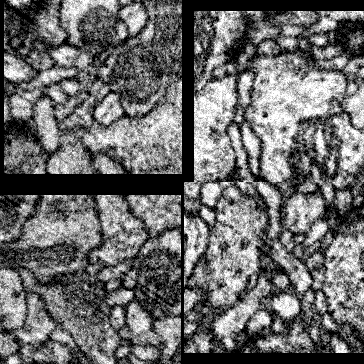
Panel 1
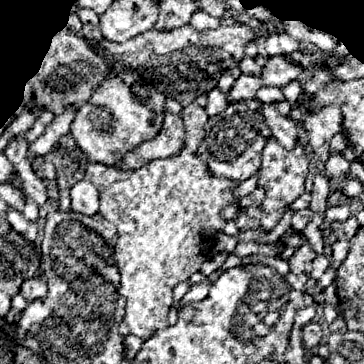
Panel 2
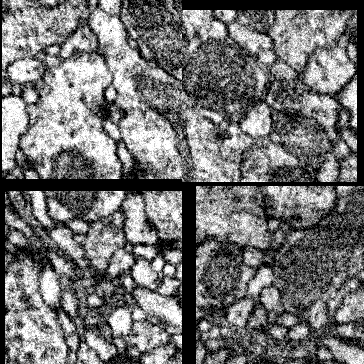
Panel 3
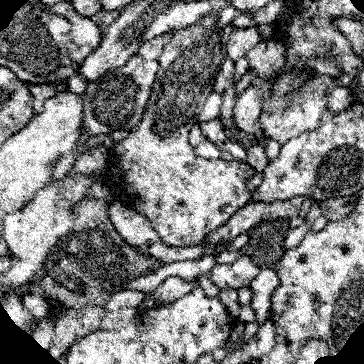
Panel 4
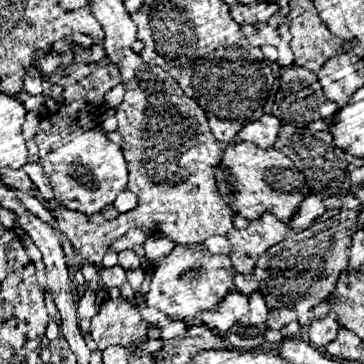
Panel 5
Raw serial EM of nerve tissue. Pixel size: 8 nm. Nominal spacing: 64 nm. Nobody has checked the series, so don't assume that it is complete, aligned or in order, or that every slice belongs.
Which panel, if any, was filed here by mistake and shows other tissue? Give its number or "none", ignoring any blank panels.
4

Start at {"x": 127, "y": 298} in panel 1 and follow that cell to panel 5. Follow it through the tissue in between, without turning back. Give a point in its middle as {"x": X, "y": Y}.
{"x": 217, "y": 245}

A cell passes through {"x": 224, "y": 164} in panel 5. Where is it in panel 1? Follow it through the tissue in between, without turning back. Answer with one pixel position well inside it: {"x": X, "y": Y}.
{"x": 63, "y": 230}

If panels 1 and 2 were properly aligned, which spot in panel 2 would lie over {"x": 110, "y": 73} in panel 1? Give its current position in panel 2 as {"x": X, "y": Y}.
{"x": 58, "y": 231}

